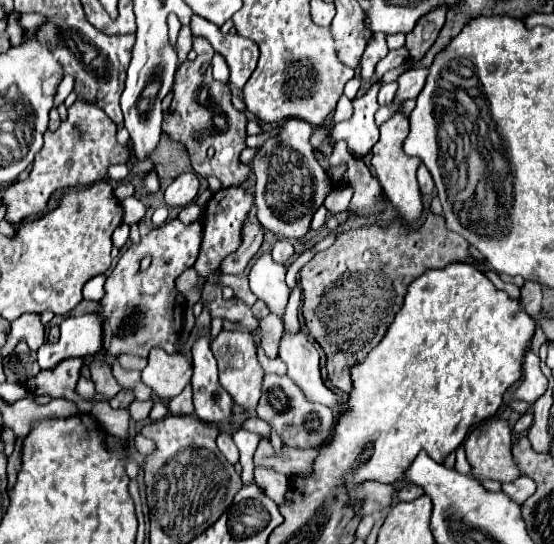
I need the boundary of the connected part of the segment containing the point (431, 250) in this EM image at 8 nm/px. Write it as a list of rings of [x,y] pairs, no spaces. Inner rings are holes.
[[[426,213],[418,227],[402,221],[390,227],[362,225],[342,231],[336,243],[314,255],[300,271],[302,315],[308,333],[326,353],[330,383],[342,393],[350,393],[350,369],[360,363],[386,335],[394,315],[404,303],[408,285],[430,267],[446,267],[456,261],[474,261],[466,253],[466,239],[444,227],[444,217]]]

